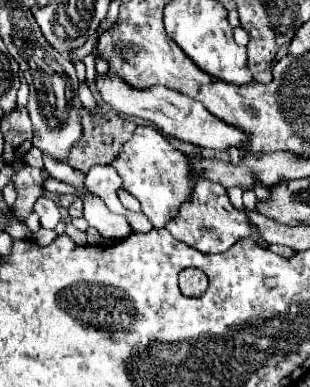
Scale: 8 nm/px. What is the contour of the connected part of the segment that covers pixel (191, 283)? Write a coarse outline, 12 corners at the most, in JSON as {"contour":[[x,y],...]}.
{"contour":[[195,267],[179,273],[179,287],[189,297],[201,297],[205,273]]}

